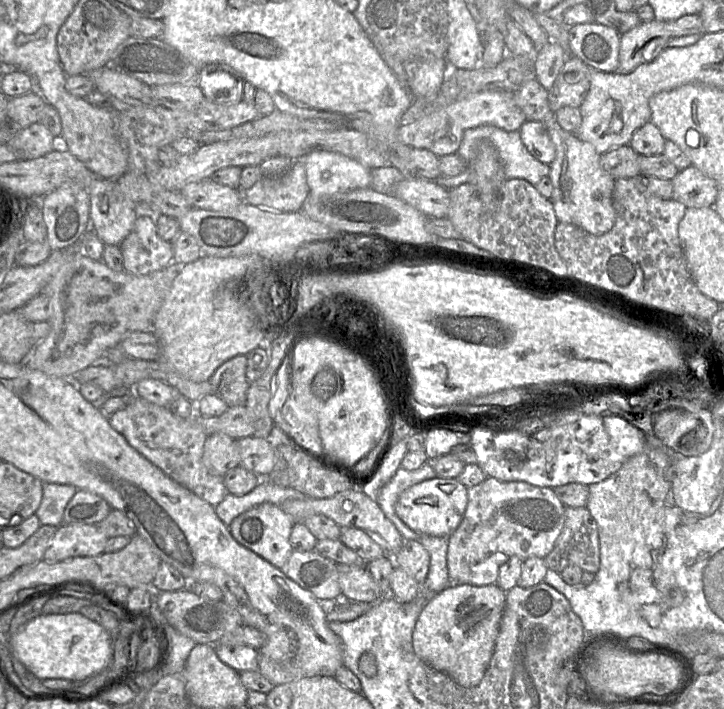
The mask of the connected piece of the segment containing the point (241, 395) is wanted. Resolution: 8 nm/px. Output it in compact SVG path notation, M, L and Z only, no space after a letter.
M237 355L222 365L209 379L214 393L229 407L246 403L250 382L246 376L247 356Z

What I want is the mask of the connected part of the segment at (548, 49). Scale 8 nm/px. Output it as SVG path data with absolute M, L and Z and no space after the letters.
M549 41L545 45L538 47L538 56L535 62L536 79L546 90L549 90L569 56L554 41Z

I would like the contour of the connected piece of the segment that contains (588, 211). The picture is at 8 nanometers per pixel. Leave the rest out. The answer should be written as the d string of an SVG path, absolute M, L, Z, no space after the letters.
M555 115L541 123L546 125L556 150L548 176L553 185L549 199L558 221L573 224L593 235L605 234L611 230L616 219L612 198L616 179L602 168L601 155L594 146L564 130L557 123Z

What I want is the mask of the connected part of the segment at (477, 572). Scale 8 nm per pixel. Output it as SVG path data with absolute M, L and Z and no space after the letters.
M487 477L469 487L468 502L459 526L448 536L447 567L452 584L476 586L497 583L499 569L511 556L523 561L529 557L545 558L554 548L565 523L566 506L551 487L538 487L525 481L500 481Z

